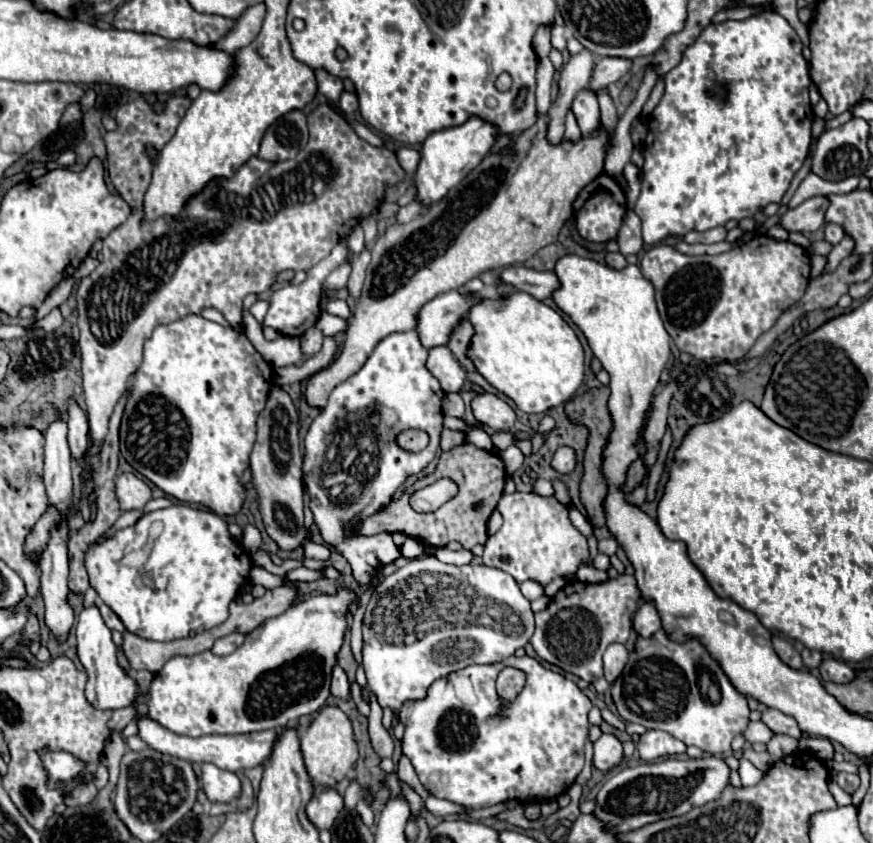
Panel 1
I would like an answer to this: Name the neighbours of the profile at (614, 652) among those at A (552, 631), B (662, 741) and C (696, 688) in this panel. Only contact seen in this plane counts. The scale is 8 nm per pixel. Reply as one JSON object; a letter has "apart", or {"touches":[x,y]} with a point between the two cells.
{"A":{"touches":[604,652]},"B":"apart","C":{"touches":[623,668]}}

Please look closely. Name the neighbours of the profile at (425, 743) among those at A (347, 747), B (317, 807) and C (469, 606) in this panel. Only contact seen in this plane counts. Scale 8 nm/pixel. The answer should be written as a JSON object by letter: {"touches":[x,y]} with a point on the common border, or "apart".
{"A":"apart","B":"apart","C":{"touches":[450,674]}}

